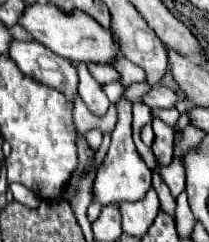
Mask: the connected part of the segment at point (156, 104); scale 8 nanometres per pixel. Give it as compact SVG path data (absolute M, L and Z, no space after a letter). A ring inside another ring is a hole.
M155 86L151 88L143 98L141 98L141 104L149 106L151 110L153 108L173 108L177 102L177 94L169 88L163 88L163 86Z

